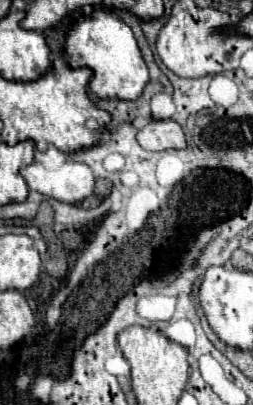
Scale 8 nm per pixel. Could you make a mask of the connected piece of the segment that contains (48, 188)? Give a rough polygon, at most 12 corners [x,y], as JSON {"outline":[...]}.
{"outline":[[34,161],[22,169],[32,191],[68,205],[94,191],[92,169],[66,161],[50,171]]}

